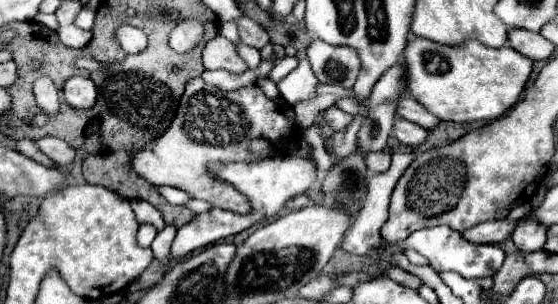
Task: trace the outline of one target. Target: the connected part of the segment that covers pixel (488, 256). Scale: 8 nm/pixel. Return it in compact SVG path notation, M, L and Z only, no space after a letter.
M441 225L441 227L429 227L429 229L419 229L413 235L409 235L405 239L405 243L401 245L401 249L415 249L419 251L423 257L429 259L429 265L441 273L441 271L455 271L461 277L473 279L473 277L493 277L503 261L505 261L505 253L499 245L473 245L467 243L465 239L461 239L461 233Z

